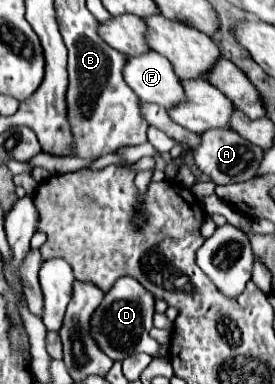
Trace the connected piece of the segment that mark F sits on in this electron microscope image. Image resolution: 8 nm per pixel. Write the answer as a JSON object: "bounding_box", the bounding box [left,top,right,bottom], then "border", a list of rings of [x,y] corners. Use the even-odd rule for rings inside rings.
{"bounding_box":[124,52,186,108],"border":[[[158,52],[128,58],[124,78],[142,102],[152,102],[164,108],[174,108],[186,102],[182,82],[174,74],[170,60]]]}

